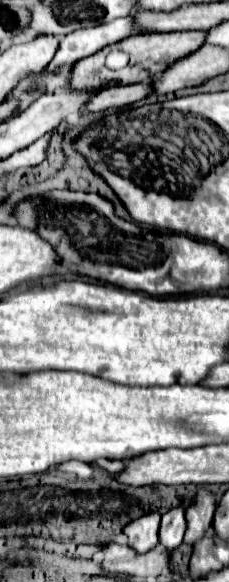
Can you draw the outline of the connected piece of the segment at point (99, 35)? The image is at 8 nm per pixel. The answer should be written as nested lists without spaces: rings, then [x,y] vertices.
[[[131,16],[117,18],[109,24],[99,24],[99,26],[93,26],[93,28],[71,32],[71,34],[61,38],[61,44],[59,44],[59,50],[57,50],[53,62],[41,74],[55,72],[57,68],[61,68],[69,62],[77,62],[77,60],[81,60],[85,56],[91,56],[97,50],[113,44],[113,42],[125,40],[125,38],[135,36],[135,34],[143,34],[143,32],[133,26]]]

